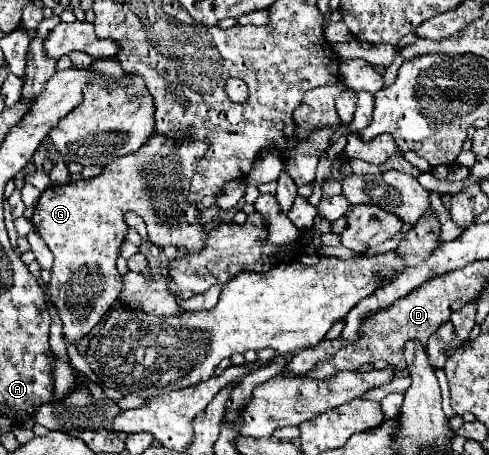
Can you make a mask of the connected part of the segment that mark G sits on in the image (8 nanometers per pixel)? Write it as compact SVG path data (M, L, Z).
M153 133L137 153L129 153L115 159L103 169L101 175L91 179L79 179L77 183L51 185L41 193L31 223L55 257L51 269L51 281L47 283L47 287L53 305L59 309L63 321L63 335L69 343L77 343L83 335L87 335L101 321L101 317L113 307L113 303L121 293L123 277L119 275L115 261L119 257L119 247L125 241L129 229L129 225L125 223L125 213L133 211L143 217L143 221L147 223L149 237L153 243L157 241L157 247L175 245L177 249L185 249L187 253L199 253L205 247L209 229L199 223L201 209L195 203L187 201L193 173L205 149L207 143L189 139L187 135L181 135L181 139L179 137L173 139L167 135Z

